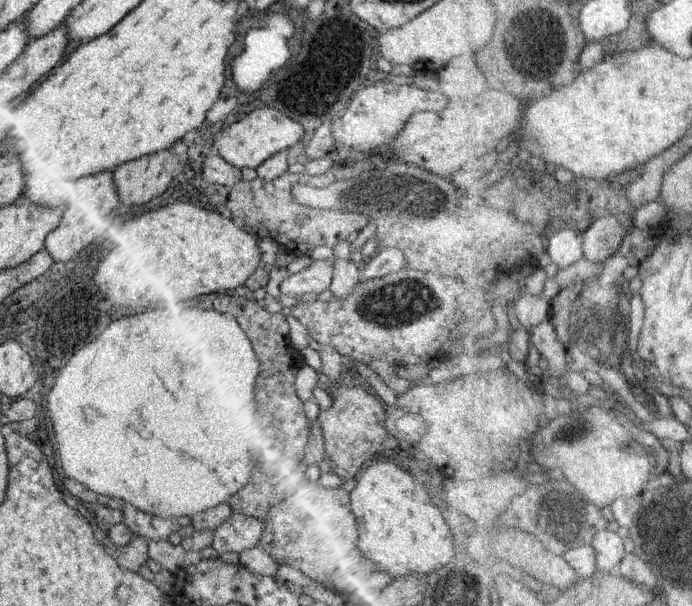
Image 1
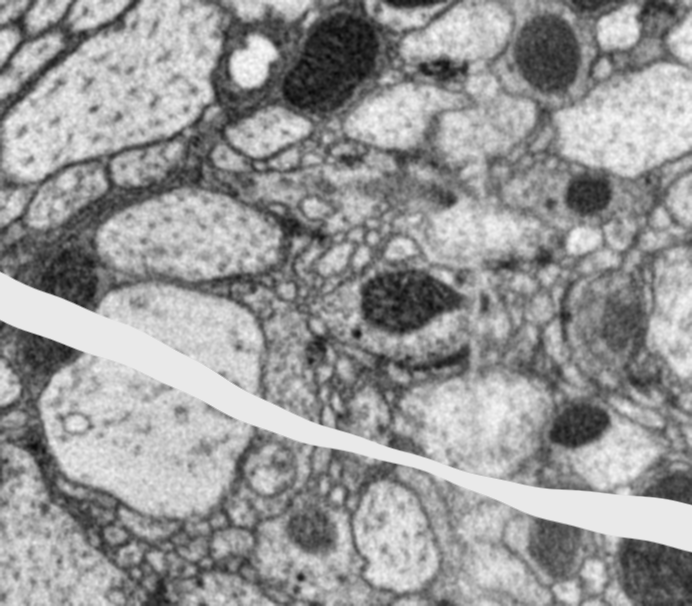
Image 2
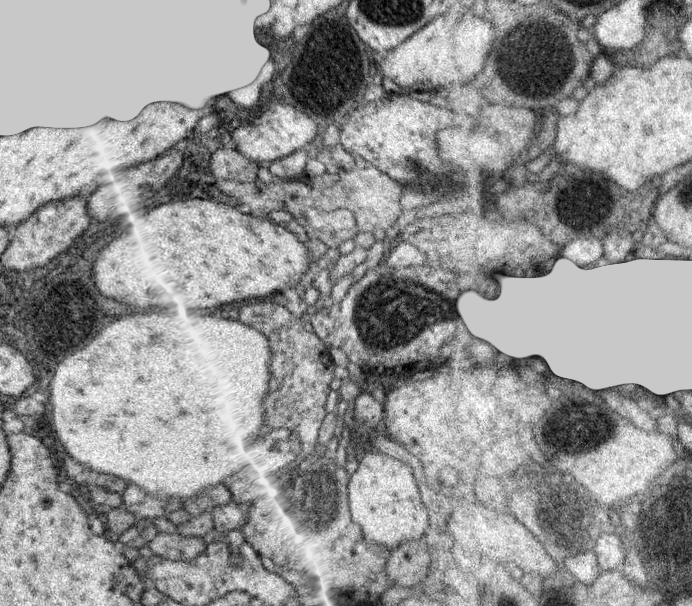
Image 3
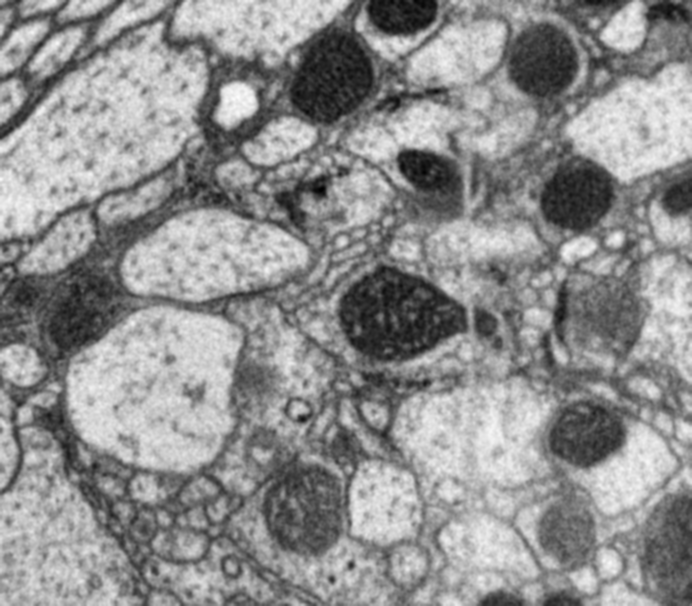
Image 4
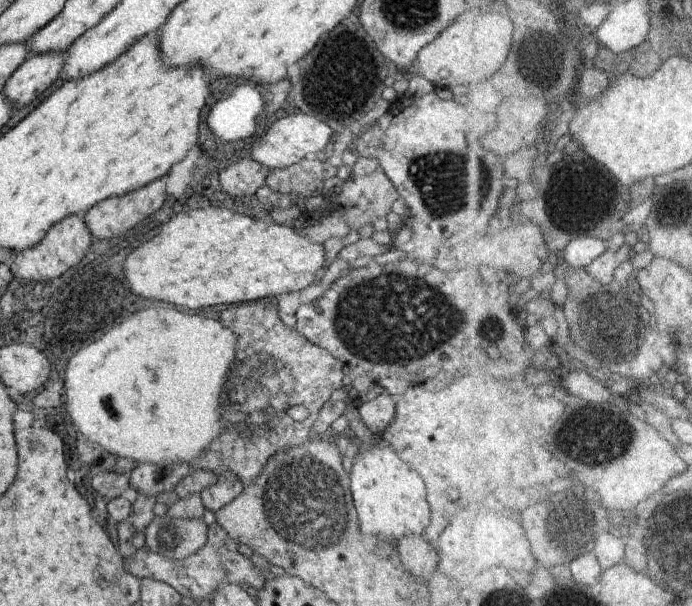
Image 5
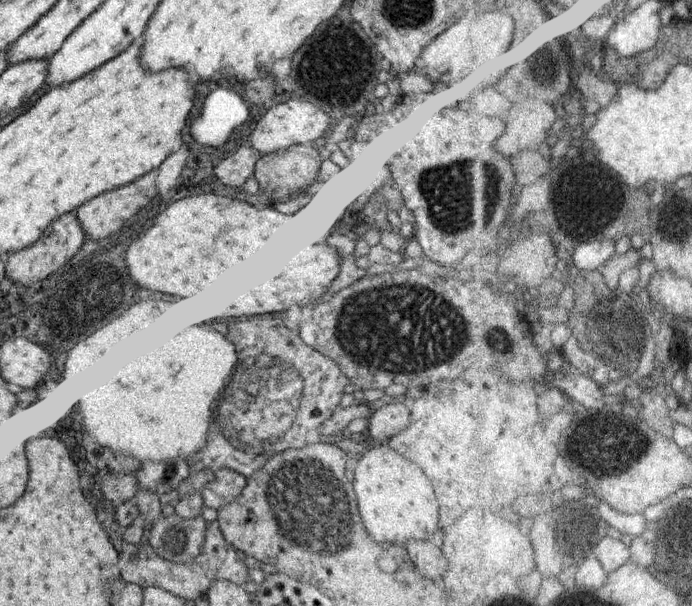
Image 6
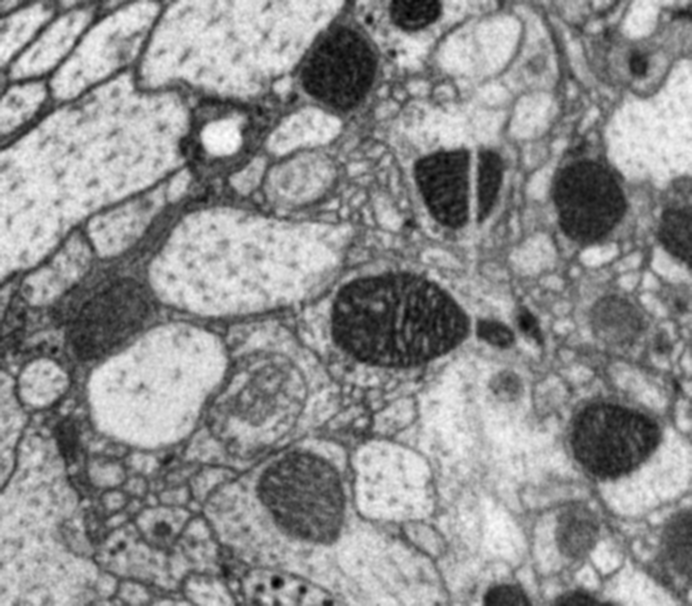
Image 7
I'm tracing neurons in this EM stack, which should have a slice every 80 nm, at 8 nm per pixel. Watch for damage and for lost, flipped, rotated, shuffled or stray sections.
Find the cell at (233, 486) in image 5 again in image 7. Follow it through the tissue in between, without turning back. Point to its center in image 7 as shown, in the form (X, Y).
(202, 482)

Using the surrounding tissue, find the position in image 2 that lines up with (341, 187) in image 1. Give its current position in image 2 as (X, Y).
(354, 179)

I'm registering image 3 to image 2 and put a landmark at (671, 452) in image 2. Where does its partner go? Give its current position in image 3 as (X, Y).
(672, 460)

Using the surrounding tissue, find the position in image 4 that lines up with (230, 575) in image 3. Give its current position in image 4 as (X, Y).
(232, 582)

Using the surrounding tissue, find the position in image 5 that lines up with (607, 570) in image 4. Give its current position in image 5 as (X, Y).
(604, 559)

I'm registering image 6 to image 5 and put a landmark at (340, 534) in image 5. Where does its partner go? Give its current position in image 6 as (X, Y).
(346, 542)

